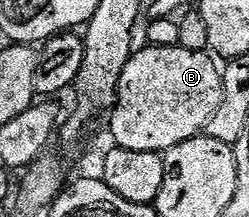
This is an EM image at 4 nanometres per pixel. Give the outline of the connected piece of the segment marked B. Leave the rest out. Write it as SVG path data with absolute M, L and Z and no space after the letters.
M145 46L142 52L134 51L127 66L123 66L123 74L117 87L117 103L113 105L108 117L109 128L113 131L112 143L127 150L164 154L182 144L184 140L202 135L208 129L210 118L217 113L225 97L223 72L219 64L217 68L216 63L218 64L218 61L208 51L192 52L180 46Z

